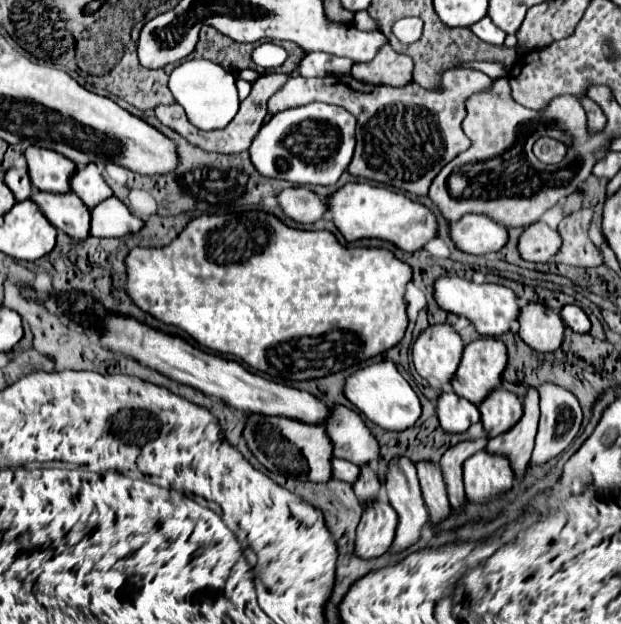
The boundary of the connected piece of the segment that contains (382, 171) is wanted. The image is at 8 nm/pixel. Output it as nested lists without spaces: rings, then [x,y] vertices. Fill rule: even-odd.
[[[467,68],[447,70],[441,78],[441,88],[437,90],[421,88],[415,82],[403,88],[391,88],[363,84],[351,80],[351,76],[301,78],[299,74],[293,74],[285,86],[271,96],[267,110],[273,116],[279,110],[305,106],[309,102],[325,102],[345,108],[357,118],[357,146],[349,172],[353,176],[389,184],[409,194],[425,196],[439,170],[469,148],[469,138],[461,130],[465,100],[471,94],[485,90],[489,82],[491,78],[487,74]]]

